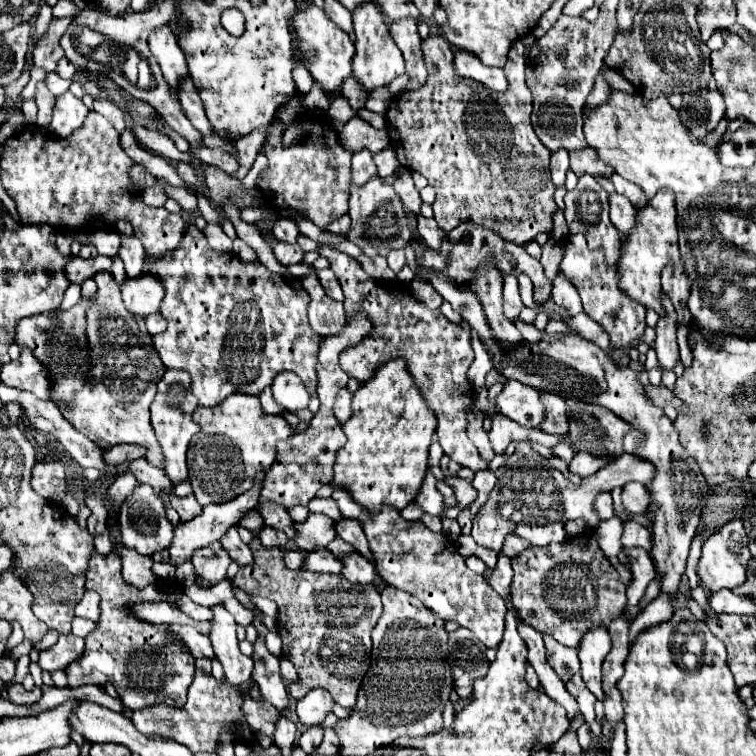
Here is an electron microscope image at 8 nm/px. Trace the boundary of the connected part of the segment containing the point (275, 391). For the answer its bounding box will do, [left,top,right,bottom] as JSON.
[272,373,310,411]

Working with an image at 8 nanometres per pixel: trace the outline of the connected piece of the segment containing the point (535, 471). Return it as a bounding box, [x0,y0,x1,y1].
[472,455,654,549]

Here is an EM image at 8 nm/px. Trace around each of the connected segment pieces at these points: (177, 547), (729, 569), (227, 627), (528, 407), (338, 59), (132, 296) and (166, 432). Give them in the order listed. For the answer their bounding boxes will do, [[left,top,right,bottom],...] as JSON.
[[166,479,260,567],[698,519,752,593],[210,605,252,689],[496,379,546,429],[292,5,354,93],[122,273,164,317],[150,369,200,483]]

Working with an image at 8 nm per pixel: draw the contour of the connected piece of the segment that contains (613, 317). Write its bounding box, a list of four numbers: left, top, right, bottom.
[560,233,646,351]

